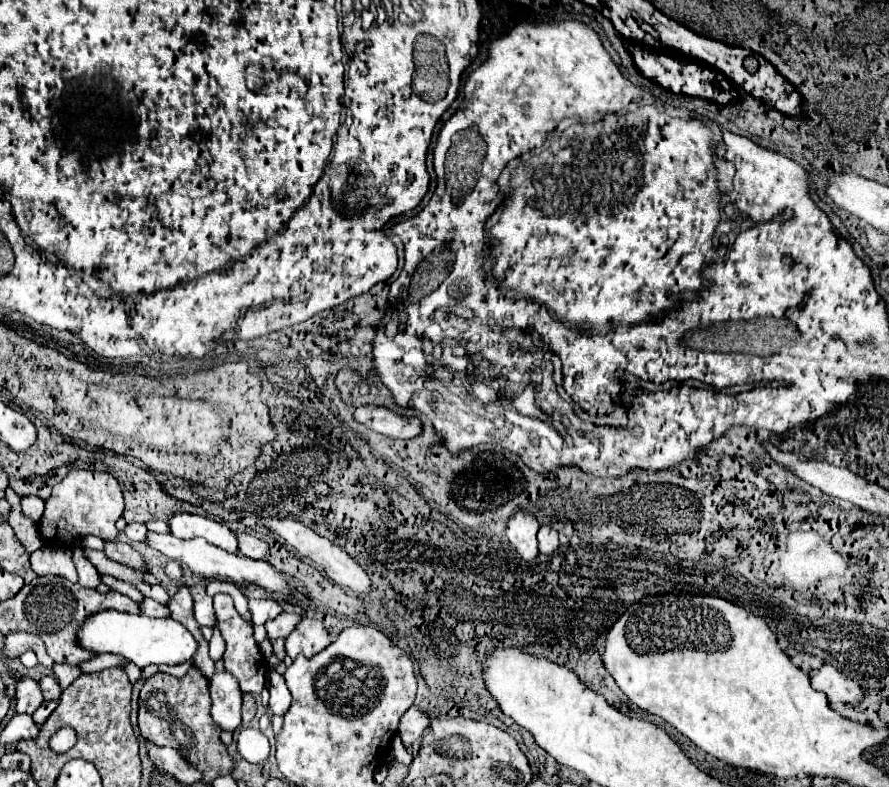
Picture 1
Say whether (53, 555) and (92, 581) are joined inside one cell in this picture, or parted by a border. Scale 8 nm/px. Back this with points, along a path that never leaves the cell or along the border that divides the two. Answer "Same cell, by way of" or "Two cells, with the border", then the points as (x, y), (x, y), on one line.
Two cells, with the border (74, 551), (72, 559), (75, 563), (78, 572), (78, 583)

